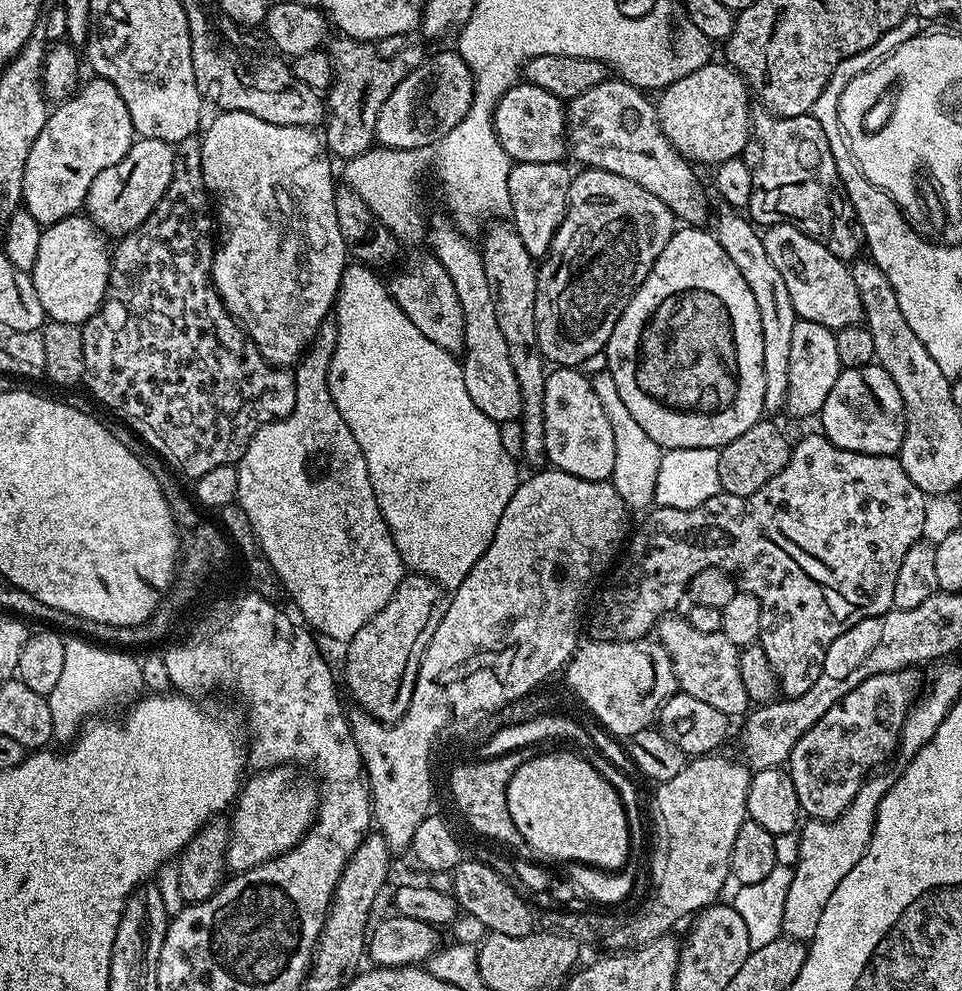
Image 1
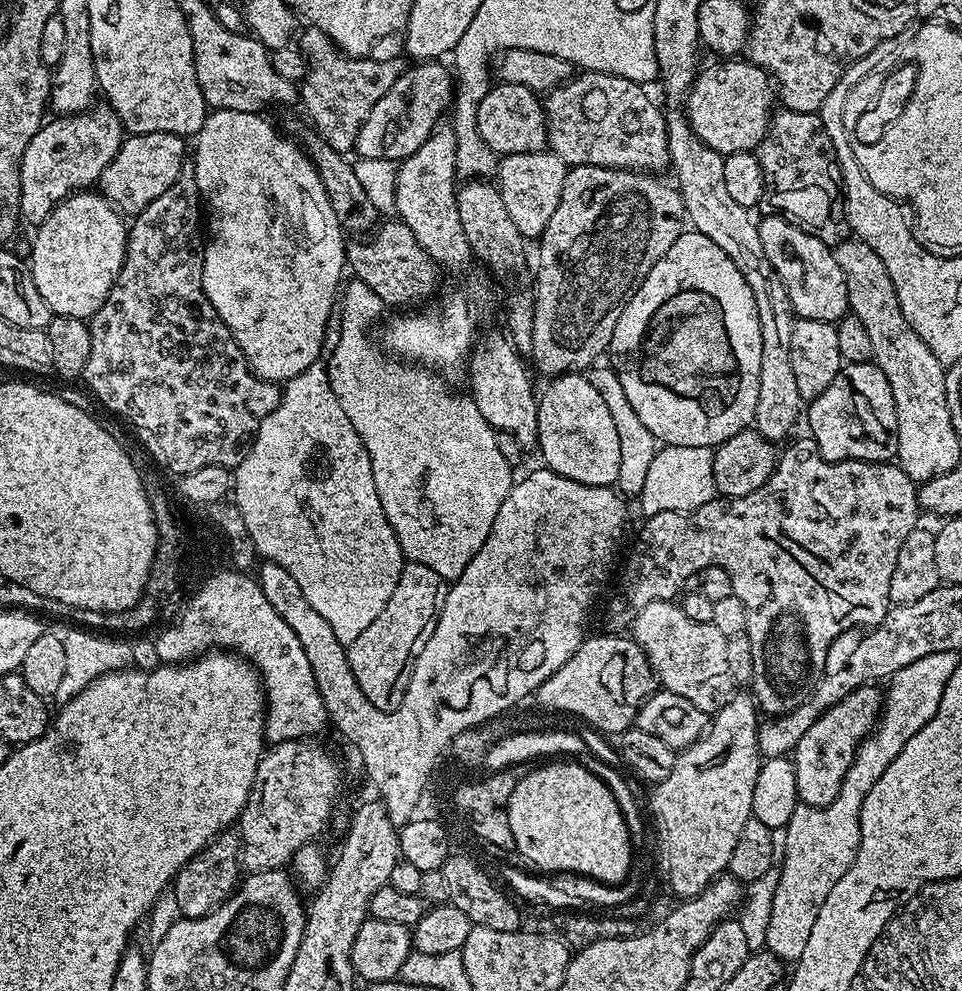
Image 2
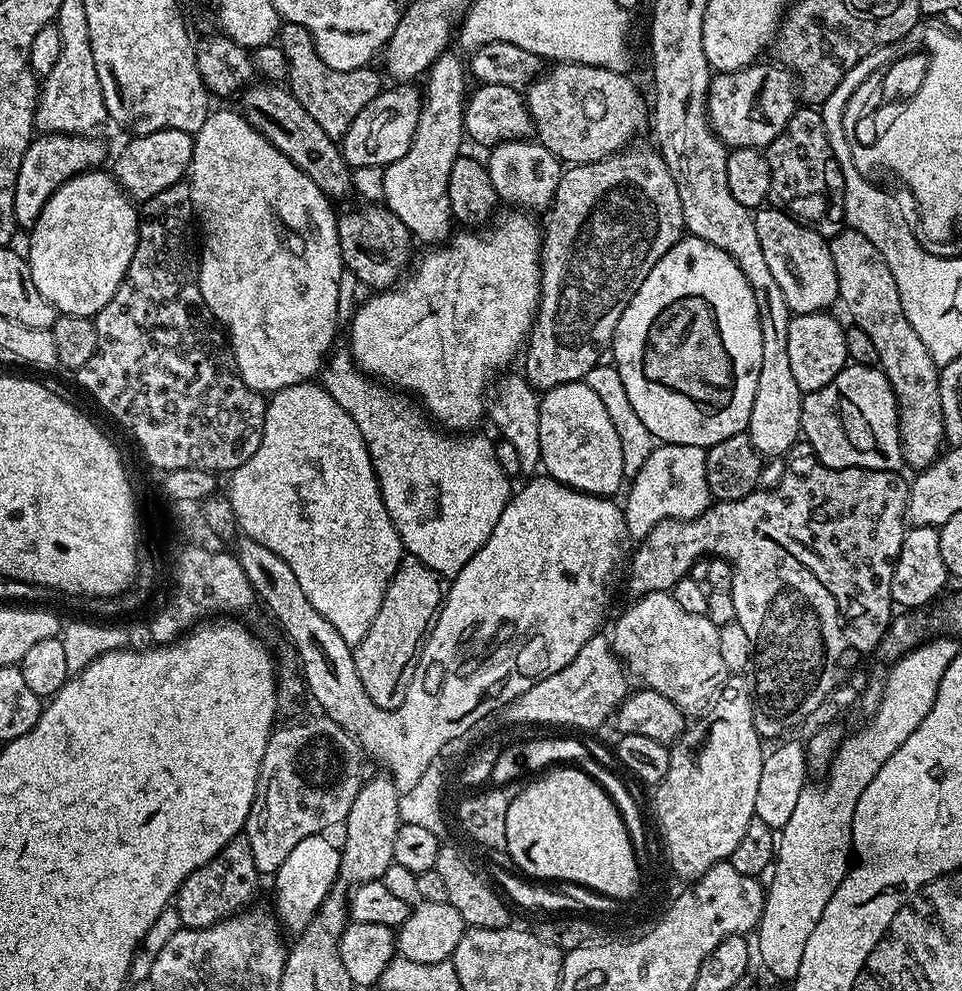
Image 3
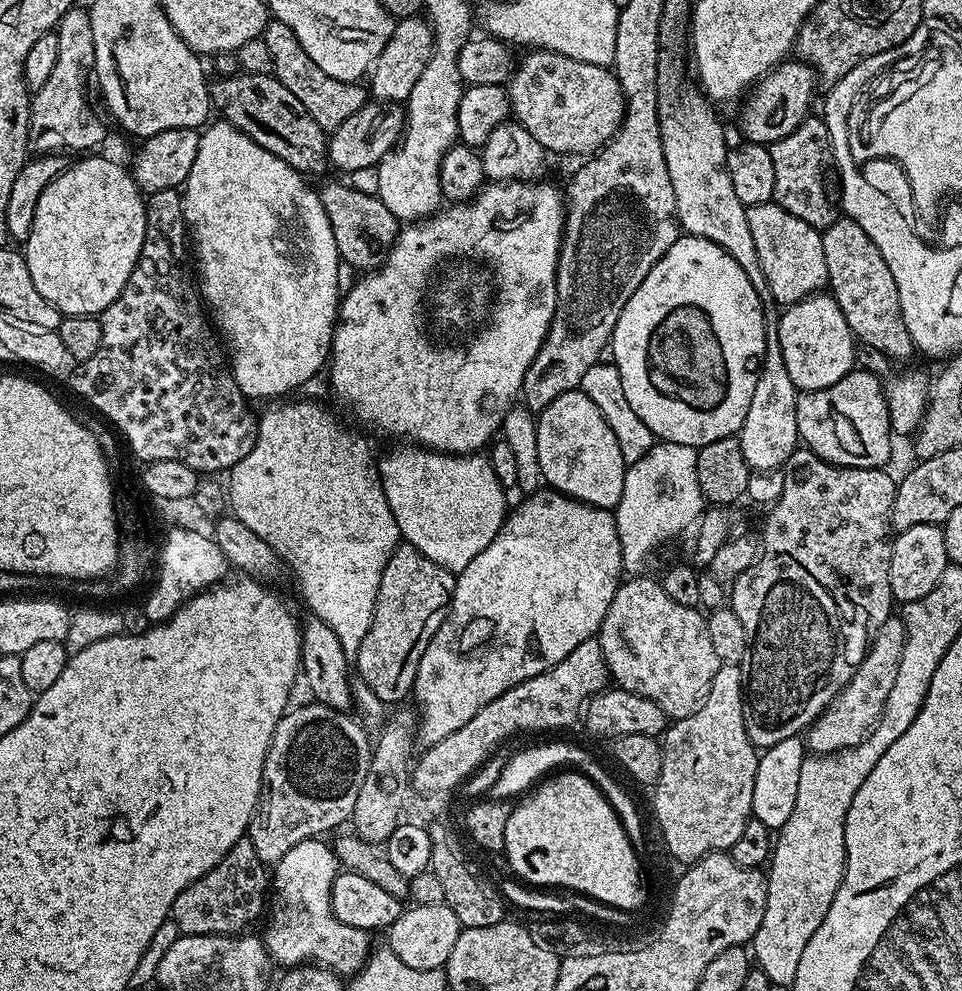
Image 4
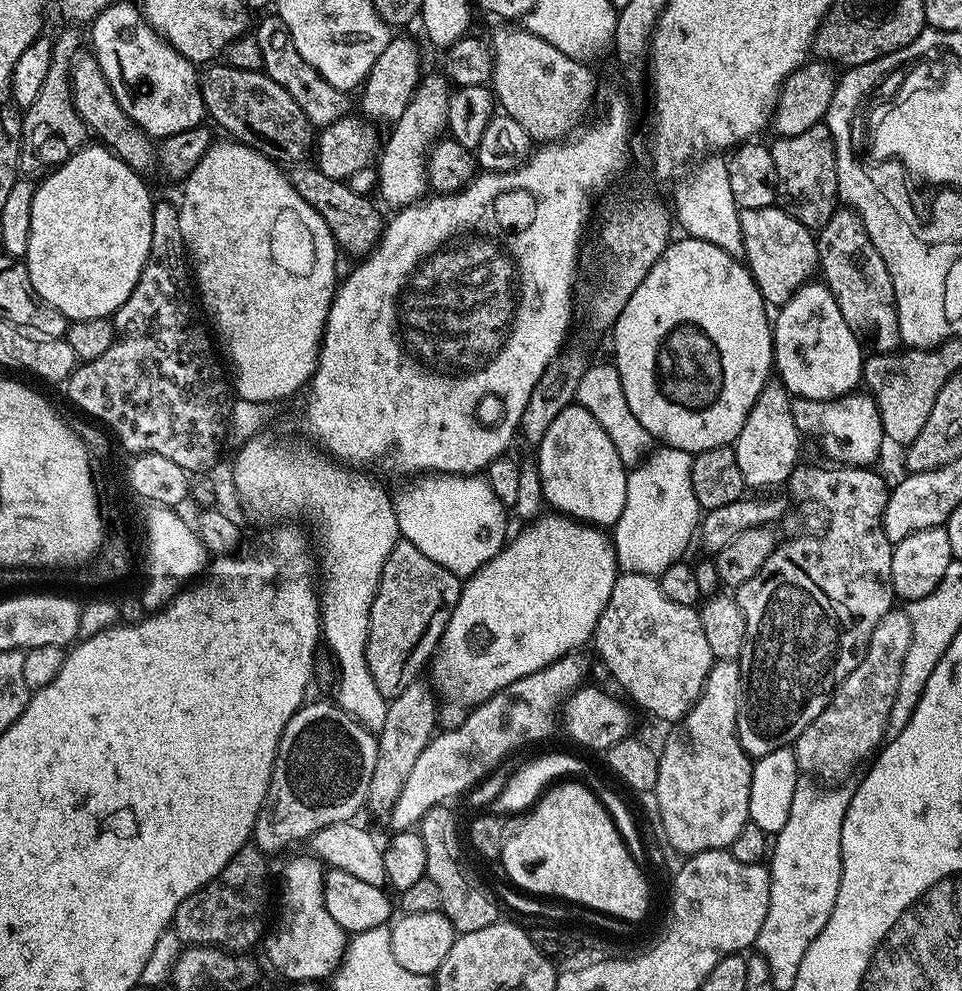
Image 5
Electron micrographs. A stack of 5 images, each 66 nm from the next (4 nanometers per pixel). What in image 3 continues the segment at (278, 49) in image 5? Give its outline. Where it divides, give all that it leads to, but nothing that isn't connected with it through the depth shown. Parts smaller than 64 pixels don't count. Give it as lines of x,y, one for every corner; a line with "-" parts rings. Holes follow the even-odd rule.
281,23
278,45
288,59
287,87
294,98
306,106
306,114
310,114
310,118
314,118
314,122
318,122
318,126
322,126
322,130
334,138
342,138
346,130
350,130
350,122
354,122
354,118
358,118
358,114
382,90
375,67
365,66
349,72
339,72
326,66
312,45
312,36
302,26

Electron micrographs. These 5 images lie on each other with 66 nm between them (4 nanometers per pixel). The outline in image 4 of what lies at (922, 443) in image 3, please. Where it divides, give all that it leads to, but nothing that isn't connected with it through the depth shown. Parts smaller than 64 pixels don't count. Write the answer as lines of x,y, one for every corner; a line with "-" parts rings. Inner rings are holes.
841,215
830,227
822,232
822,254
826,254
827,287
830,295
838,302
848,325
852,327
853,337
866,346
874,346
889,360
899,362
908,355
913,355
914,345
910,338
910,330
906,330
906,322
902,318
902,306
898,302
898,286
894,286
894,278
890,274
890,266
886,266
886,258
870,242
870,234
858,226
850,217

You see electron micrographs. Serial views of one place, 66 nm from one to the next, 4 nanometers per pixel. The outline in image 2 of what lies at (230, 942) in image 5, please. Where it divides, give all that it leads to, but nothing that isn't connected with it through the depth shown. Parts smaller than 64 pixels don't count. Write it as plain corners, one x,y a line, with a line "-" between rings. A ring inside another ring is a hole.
235,827
226,828
208,842
201,852
194,854
178,870
176,879
170,885
174,898
178,898
178,910
185,920
197,920
210,914
224,900
236,891
242,879
240,862
240,833

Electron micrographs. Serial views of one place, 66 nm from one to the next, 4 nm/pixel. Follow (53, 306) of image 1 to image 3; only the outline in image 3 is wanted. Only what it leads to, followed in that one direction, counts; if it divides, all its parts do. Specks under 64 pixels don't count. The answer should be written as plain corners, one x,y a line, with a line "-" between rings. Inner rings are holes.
104,171
80,172
58,186
58,190
50,194
46,206
42,206
36,225
30,229
29,236
32,237
28,240
26,251
28,269
34,278
34,286
38,286
38,294
42,294
42,298
53,304
60,314
95,317
106,302
114,298
118,286
124,281
130,258
134,258
141,226
137,205
121,188
115,175

